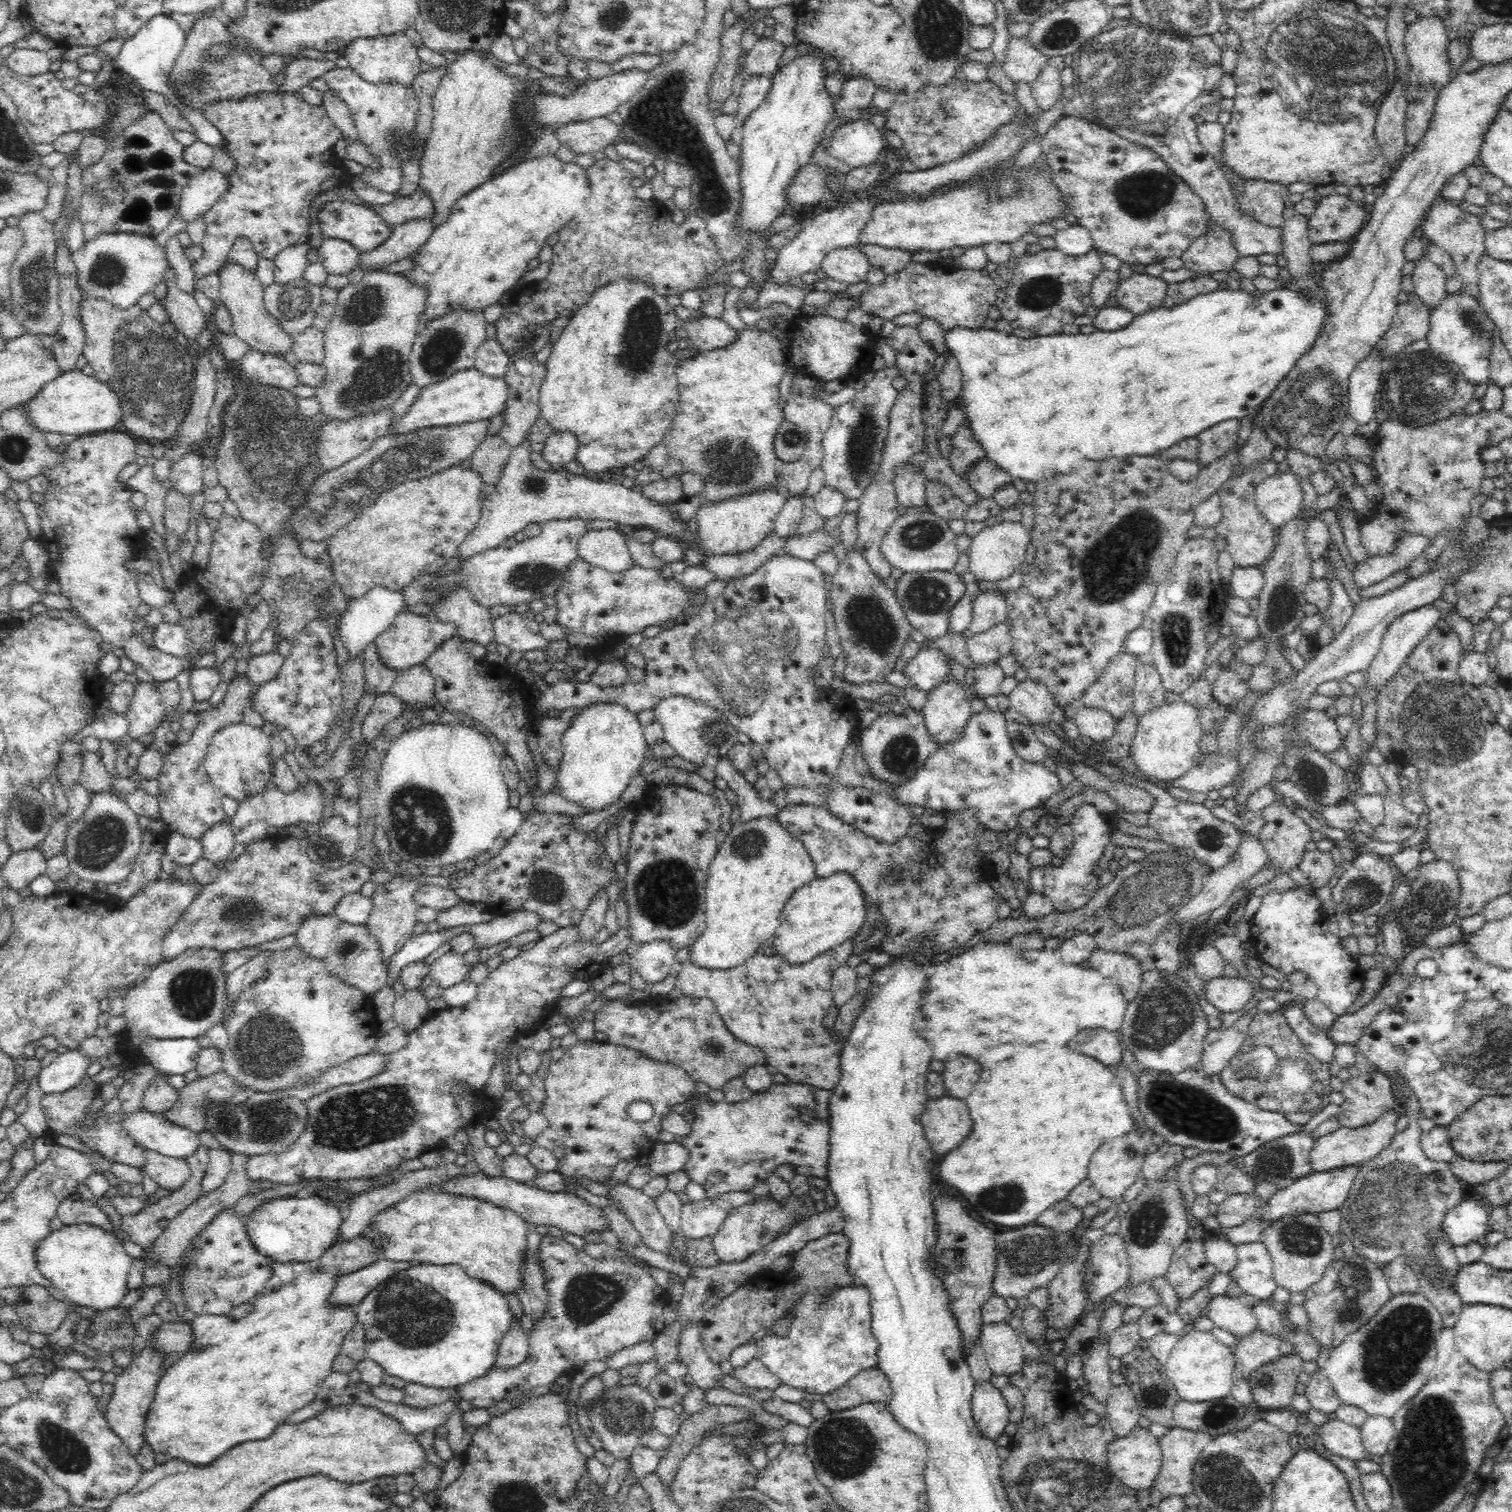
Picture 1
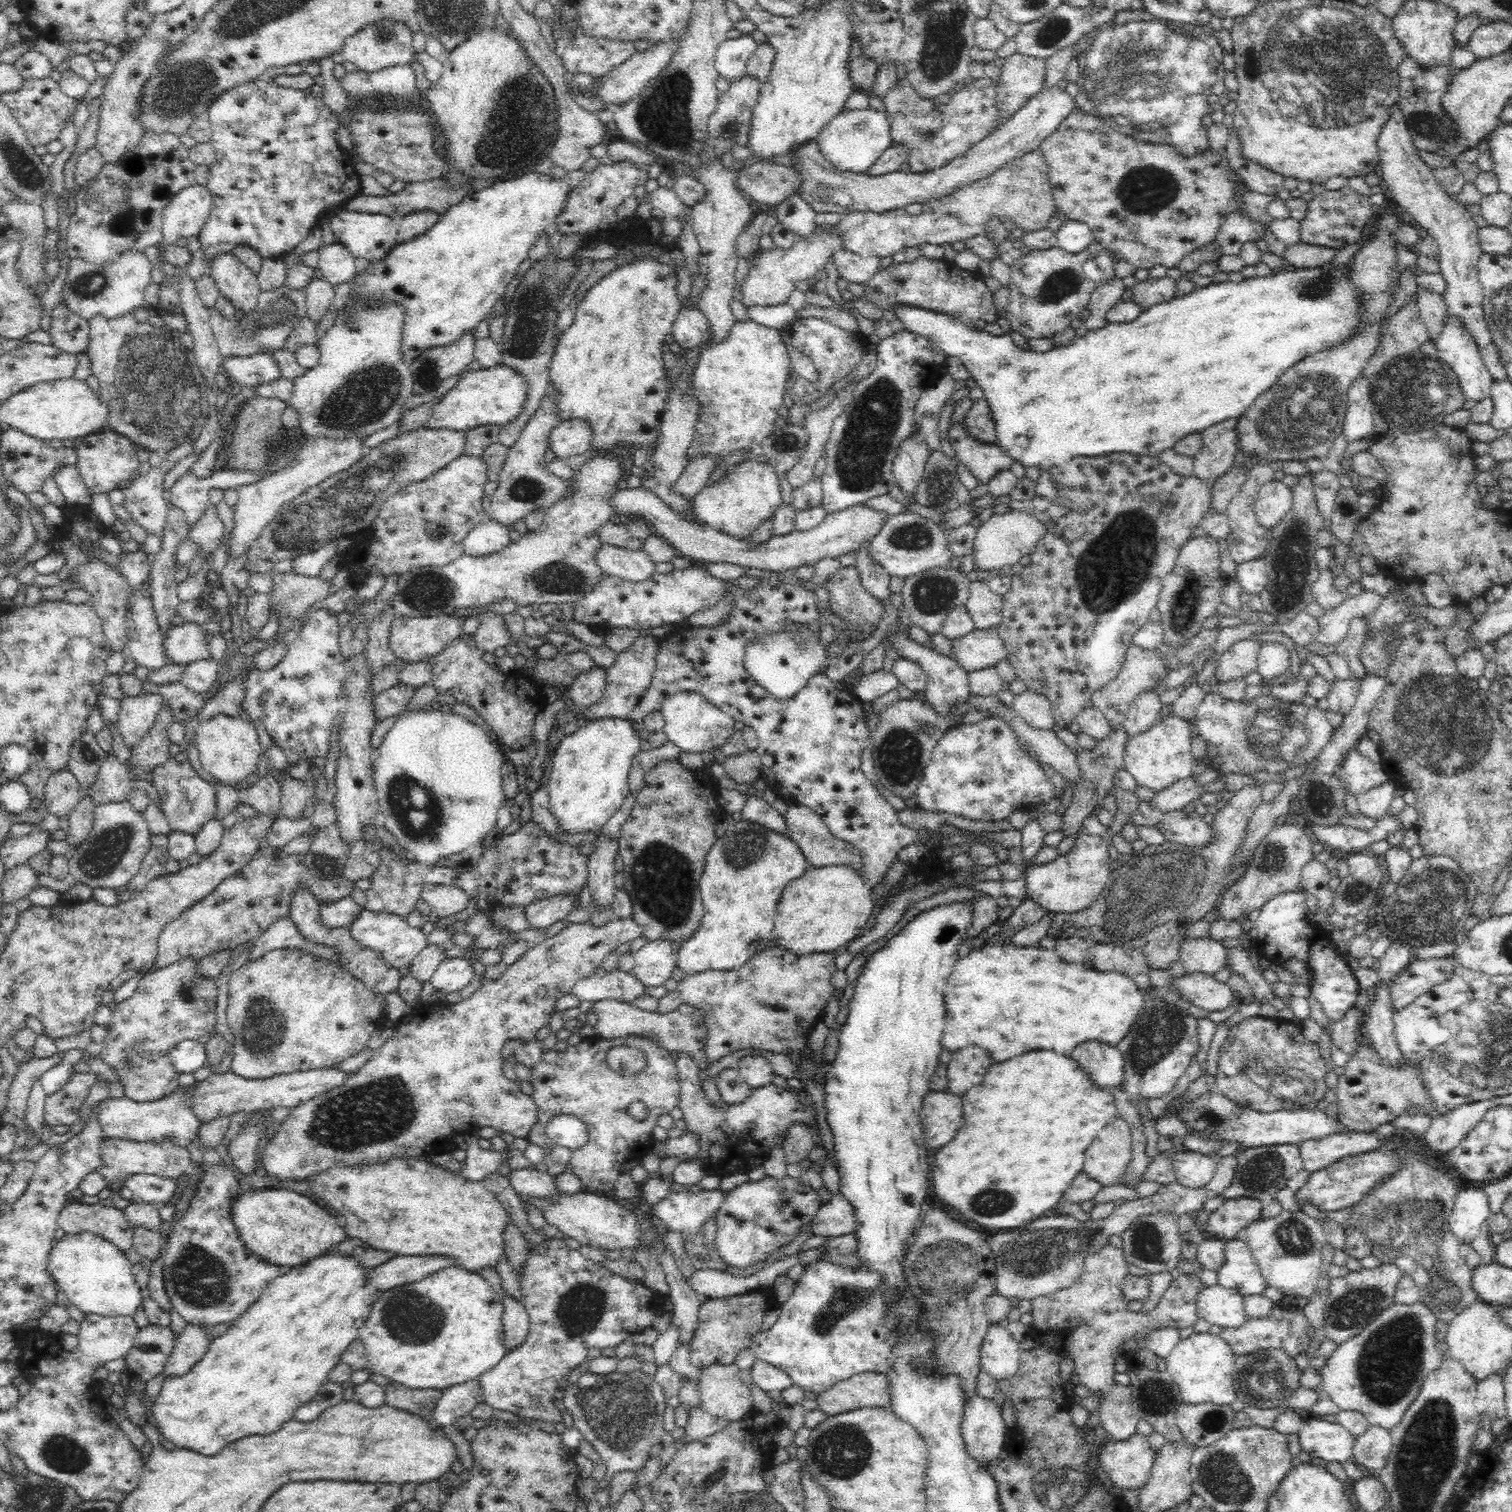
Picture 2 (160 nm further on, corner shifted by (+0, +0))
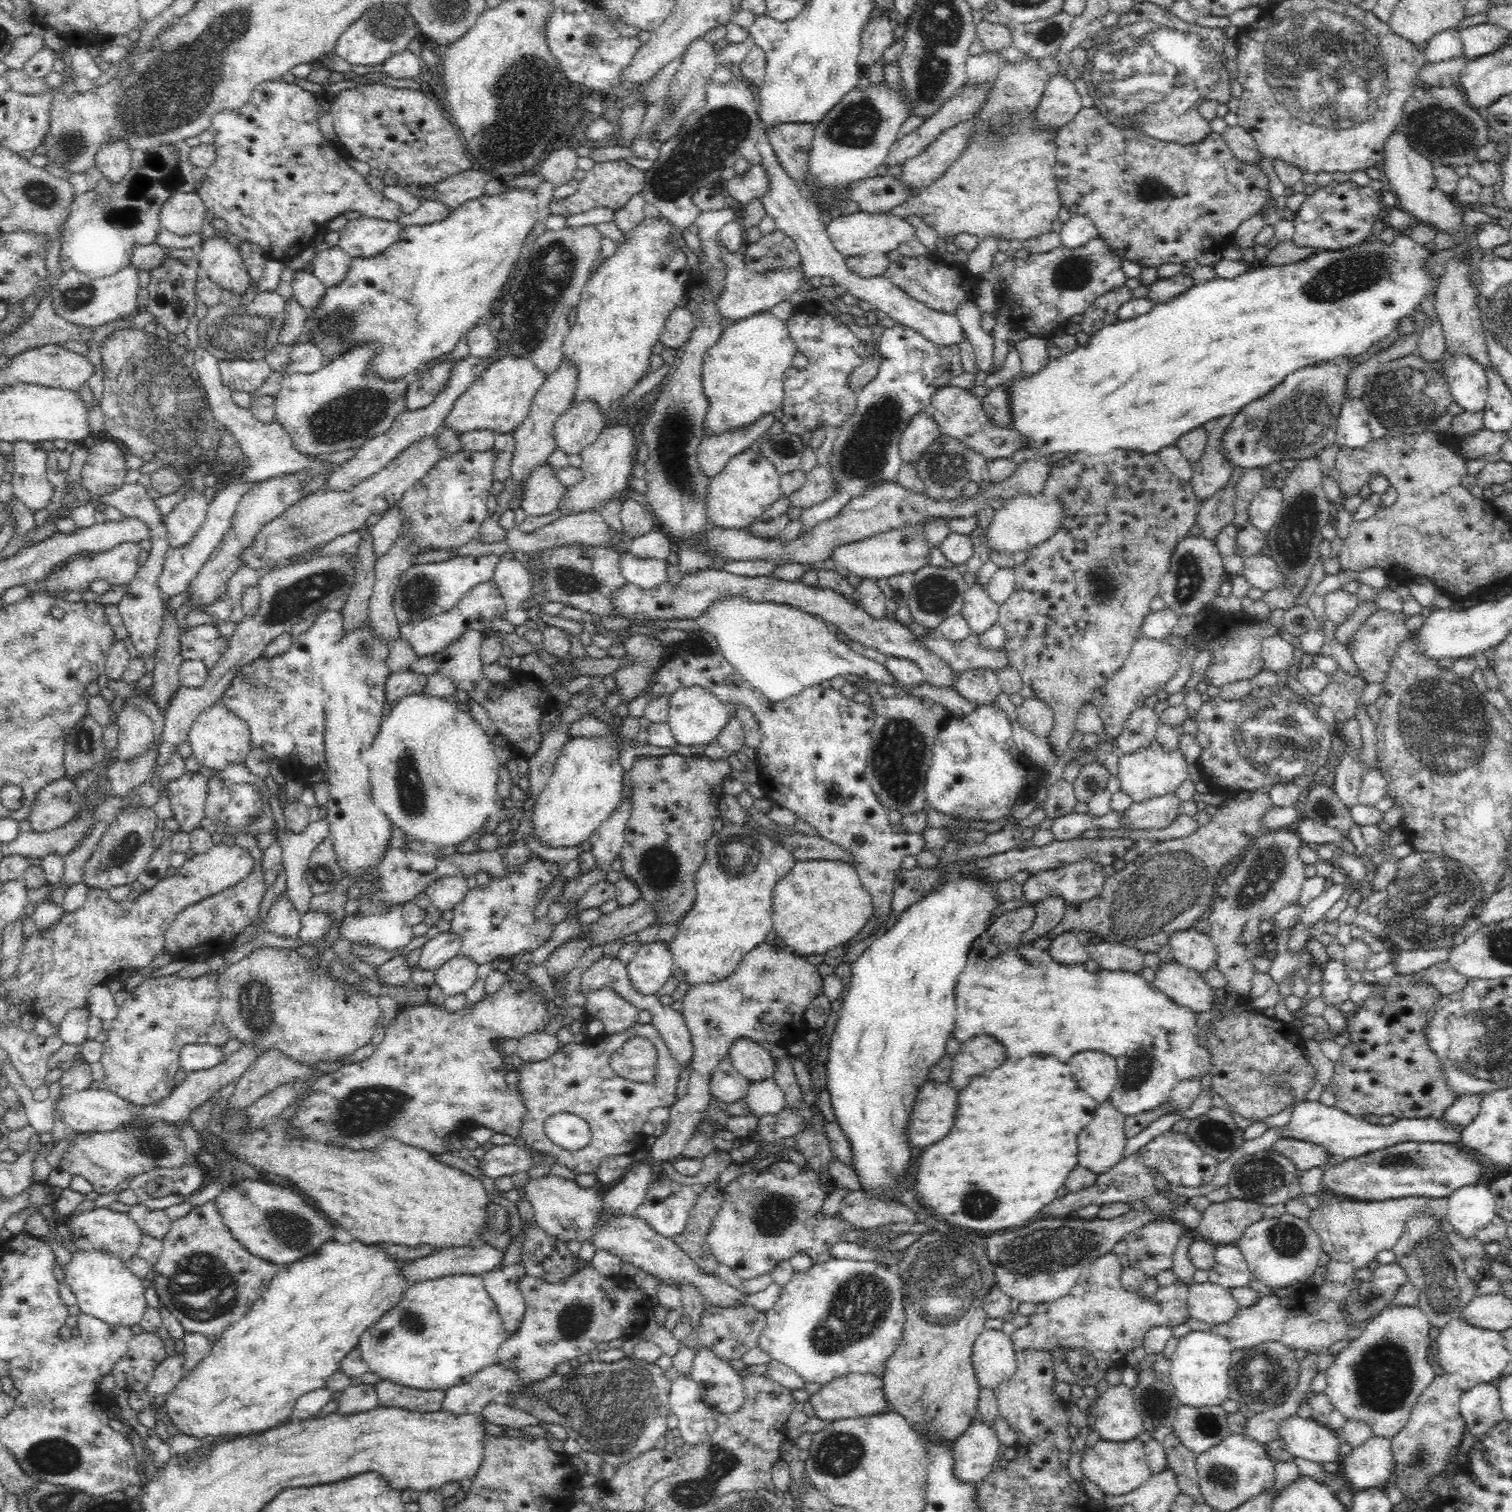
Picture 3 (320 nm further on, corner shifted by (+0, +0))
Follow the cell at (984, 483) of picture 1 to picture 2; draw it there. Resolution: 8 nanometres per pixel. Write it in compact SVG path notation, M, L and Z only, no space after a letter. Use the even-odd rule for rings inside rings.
M958 421L948 430L948 440L957 460L976 477L978 484L986 484L997 472L1010 469L1014 459L996 443L982 443L968 435L964 421Z

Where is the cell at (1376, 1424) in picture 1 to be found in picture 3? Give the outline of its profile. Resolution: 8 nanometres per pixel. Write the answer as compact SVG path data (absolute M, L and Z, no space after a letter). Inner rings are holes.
M1374 1435L1364 1444L1346 1449L1339 1463L1341 1474L1354 1490L1384 1488L1392 1470L1391 1439Z

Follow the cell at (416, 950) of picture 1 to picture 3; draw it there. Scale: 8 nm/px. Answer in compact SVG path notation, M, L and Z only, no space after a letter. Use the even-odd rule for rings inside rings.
M394 905L384 914L345 916L339 924L339 936L351 943L373 944L384 950L400 950L412 940L412 926L402 917L402 906Z

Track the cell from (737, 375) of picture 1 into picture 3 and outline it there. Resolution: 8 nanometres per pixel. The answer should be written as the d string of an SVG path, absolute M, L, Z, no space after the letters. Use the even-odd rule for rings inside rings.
M759 312L724 328L716 344L706 351L701 368L703 391L709 402L704 436L747 427L780 407L784 372L796 353L785 322L770 312Z

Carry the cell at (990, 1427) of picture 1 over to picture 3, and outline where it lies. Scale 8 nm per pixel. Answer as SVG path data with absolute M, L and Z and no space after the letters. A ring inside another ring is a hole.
M979 1415L974 1418L974 1422L966 1428L962 1436L958 1436L953 1442L953 1473L954 1476L962 1482L968 1484L978 1484L992 1472L992 1464L1000 1457L998 1448L1000 1441L992 1428L992 1424L984 1422Z

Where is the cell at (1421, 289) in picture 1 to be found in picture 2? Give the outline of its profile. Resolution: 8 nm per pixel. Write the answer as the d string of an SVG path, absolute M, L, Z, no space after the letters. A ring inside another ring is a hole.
M1418 287L1416 295L1420 318L1428 329L1429 340L1434 343L1444 328L1444 320L1447 316L1443 295L1431 293L1420 287Z

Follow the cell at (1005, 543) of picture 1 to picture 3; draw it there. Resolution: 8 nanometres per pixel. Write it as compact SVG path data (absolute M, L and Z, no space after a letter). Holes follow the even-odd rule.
M1030 493L1016 495L1005 501L1000 509L995 510L995 515L986 529L988 547L990 550L994 549L998 552L1005 550L1011 554L1034 548L1058 532L1062 526L1062 512L1064 507L1056 498L1044 500L1041 495L1032 496Z

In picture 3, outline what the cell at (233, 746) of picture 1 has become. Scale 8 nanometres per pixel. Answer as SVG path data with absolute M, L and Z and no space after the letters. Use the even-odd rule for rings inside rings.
M218 702L196 718L194 724L190 726L187 741L190 742L194 758L201 766L220 772L228 765L244 763L244 759L252 749L250 738L250 729L244 720L235 716L222 702Z

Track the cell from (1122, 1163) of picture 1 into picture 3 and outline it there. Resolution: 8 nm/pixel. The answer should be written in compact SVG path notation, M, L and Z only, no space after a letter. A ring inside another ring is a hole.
M1104 1102L1096 1108L1096 1116L1078 1134L1078 1164L1102 1174L1122 1160L1128 1139L1124 1133L1127 1116Z

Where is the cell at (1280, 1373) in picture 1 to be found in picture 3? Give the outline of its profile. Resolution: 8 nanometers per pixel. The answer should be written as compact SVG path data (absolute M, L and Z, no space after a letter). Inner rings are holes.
M1264 1342L1242 1350L1233 1350L1228 1370L1229 1399L1254 1413L1272 1410L1286 1402L1298 1384L1299 1360L1294 1351L1278 1342Z

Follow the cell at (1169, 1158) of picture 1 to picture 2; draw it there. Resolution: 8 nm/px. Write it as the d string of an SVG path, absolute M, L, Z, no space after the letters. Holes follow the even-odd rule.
M1230 1155L1217 1159L1212 1180L1202 1188L1192 1190L1173 1180L1170 1184L1161 1184L1153 1196L1126 1201L1121 1206L1116 1206L1112 1214L1104 1220L1078 1221L1071 1215L1056 1214L1051 1217L1043 1216L1008 1232L995 1234L988 1241L995 1254L997 1292L1007 1299L1014 1296L1031 1301L1038 1296L1046 1296L1072 1286L1082 1274L1086 1256L1100 1252L1108 1244L1110 1236L1121 1235L1136 1218L1155 1213L1170 1213L1177 1217L1192 1214L1203 1209L1206 1200L1222 1195L1233 1179L1237 1158Z

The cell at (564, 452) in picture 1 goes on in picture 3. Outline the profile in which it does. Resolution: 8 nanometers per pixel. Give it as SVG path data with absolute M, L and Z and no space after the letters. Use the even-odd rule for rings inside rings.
M594 401L573 402L568 410L557 418L554 425L554 440L557 448L567 455L580 454L583 448L596 440L598 433L606 426L607 423L600 413L598 403Z

